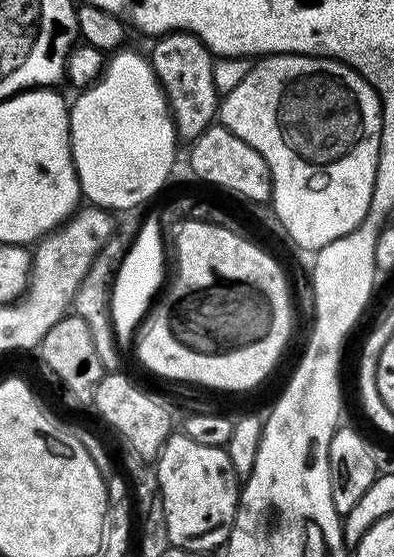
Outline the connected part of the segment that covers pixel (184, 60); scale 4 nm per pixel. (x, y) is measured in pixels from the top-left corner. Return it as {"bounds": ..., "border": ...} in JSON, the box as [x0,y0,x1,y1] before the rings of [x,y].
{"bounds":[149,31,221,141],"border":[[[168,31],[154,40],[149,50],[151,68],[159,78],[159,84],[167,97],[175,133],[180,140],[193,141],[205,133],[215,122],[219,113],[221,92],[213,85],[213,69],[216,60],[192,31]]]}

